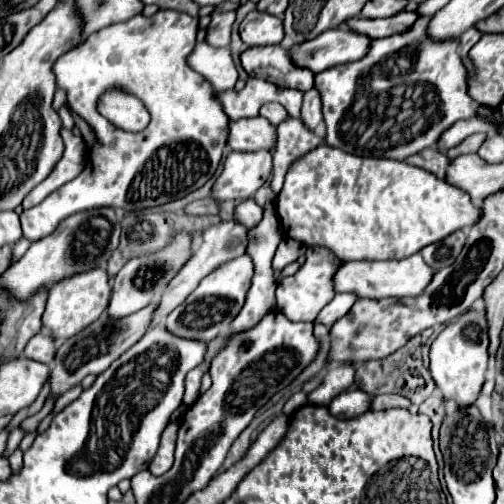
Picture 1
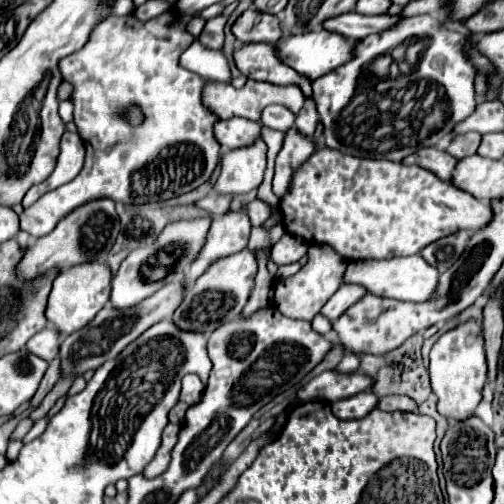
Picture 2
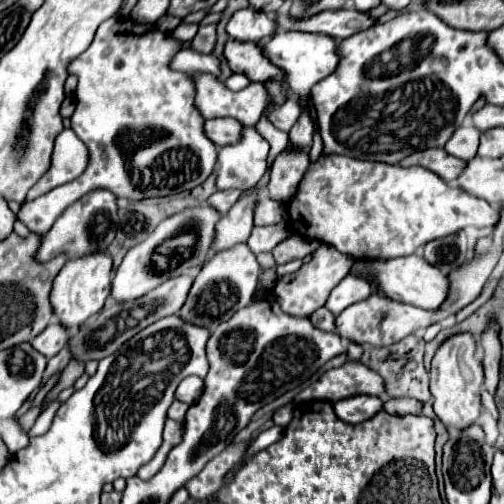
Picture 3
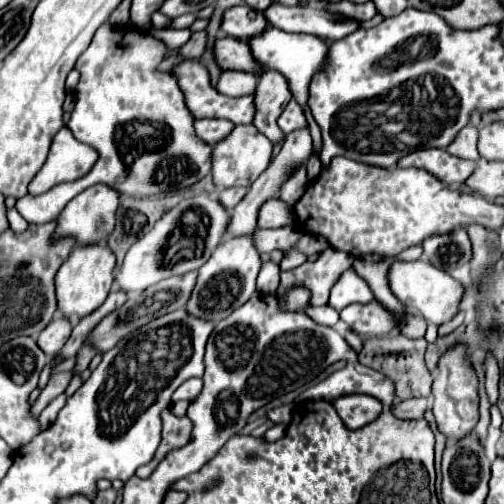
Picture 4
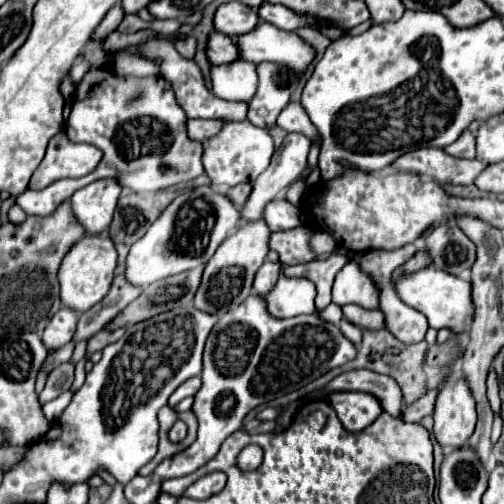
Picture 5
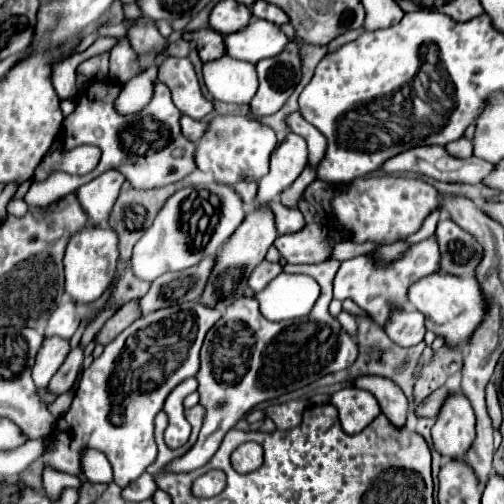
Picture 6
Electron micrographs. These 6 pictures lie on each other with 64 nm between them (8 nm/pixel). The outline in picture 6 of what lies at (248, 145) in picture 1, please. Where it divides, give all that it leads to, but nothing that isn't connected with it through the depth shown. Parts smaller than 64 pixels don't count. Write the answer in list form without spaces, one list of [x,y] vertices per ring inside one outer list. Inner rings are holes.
[[[182,116],[180,126],[182,126],[182,134],[184,134],[188,140],[196,142],[196,140],[200,140],[200,136],[206,132],[208,120],[192,120],[192,118],[188,118],[188,116]]]

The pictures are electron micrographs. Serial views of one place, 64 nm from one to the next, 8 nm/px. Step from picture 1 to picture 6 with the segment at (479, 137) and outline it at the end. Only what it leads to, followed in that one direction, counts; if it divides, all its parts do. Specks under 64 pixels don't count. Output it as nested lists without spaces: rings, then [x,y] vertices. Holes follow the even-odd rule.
[[[462,136],[460,140],[454,140],[452,144],[448,144],[446,150],[448,150],[452,156],[468,158],[468,156],[472,156],[472,140],[466,138],[466,136]]]

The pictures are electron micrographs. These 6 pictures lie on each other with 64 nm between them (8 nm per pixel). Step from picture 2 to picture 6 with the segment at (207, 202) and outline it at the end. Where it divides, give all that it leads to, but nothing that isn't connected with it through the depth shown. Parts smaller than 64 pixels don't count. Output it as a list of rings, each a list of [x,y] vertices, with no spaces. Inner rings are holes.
[[[242,180],[240,184],[236,184],[236,186],[234,186],[234,190],[236,190],[236,194],[244,200],[244,210],[246,210],[246,212],[250,212],[250,210],[252,210],[252,206],[254,206],[256,182],[246,182],[246,180]]]

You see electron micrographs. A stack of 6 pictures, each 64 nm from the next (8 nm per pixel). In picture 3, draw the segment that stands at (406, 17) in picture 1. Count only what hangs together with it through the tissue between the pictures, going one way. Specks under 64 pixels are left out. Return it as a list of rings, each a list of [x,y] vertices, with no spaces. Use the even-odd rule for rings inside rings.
[[[342,8],[338,12],[316,14],[308,20],[294,20],[286,12],[284,14],[276,12],[276,22],[278,22],[278,26],[282,26],[286,30],[320,32],[320,34],[328,34],[336,40],[344,40],[344,38],[350,38],[358,32],[372,28],[376,24],[376,18],[362,14],[362,12],[356,12],[354,8]]]

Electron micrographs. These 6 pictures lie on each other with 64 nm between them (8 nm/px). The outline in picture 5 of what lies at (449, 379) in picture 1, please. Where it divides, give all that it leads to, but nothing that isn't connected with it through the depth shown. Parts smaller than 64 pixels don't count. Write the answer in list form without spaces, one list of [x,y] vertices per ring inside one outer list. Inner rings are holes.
[[[460,376],[454,384],[448,384],[446,378],[438,392],[434,408],[434,434],[444,448],[460,448],[468,442],[476,426],[474,406],[476,402],[464,384],[464,376]]]

